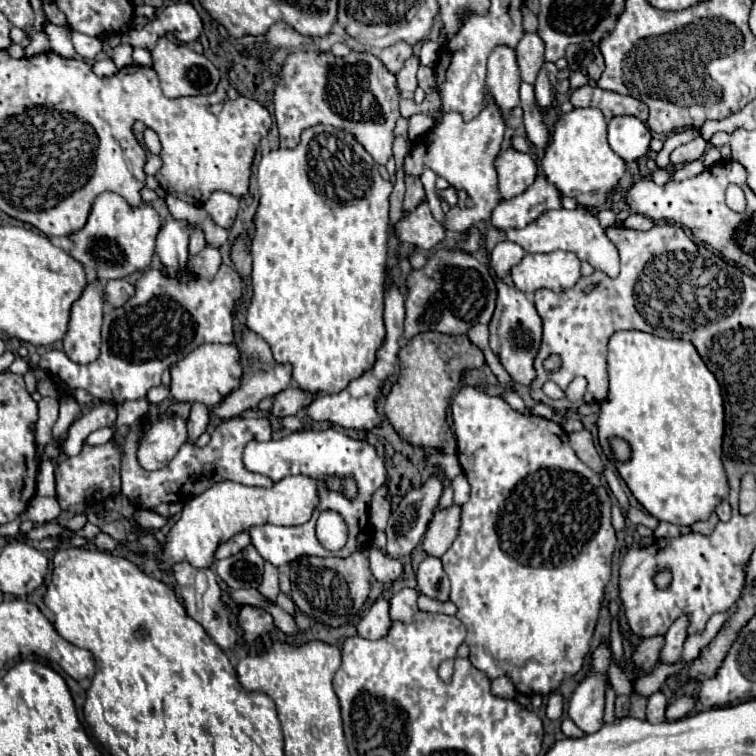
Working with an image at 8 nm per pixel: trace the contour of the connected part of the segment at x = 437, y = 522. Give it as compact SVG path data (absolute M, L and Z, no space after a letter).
M457 505L435 513L423 537L423 549L427 555L441 557L451 547L459 531L459 519L461 519L461 509Z

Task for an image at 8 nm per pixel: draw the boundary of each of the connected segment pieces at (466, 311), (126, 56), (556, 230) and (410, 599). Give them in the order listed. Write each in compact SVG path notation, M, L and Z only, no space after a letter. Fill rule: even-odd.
M439 249L423 269L413 271L407 279L407 299L405 299L405 339L411 339L423 331L439 331L447 335L463 335L475 323L489 325L495 301L497 287L489 269L481 263L479 257L469 255L459 249Z
M103 43L103 51L107 53L107 57L117 65L117 69L123 69L127 65L133 65L133 59L131 59L131 53L133 53L133 47L131 45L117 45L117 47L109 47L107 43Z
M543 211L535 221L525 225L523 229L509 229L507 239L521 245L525 253L553 253L557 249L575 253L581 261L587 261L595 269L601 269L607 275L617 275L619 271L619 255L617 247L607 239L601 229L597 217L589 211Z
M407 587L401 589L399 593L395 593L389 601L391 603L391 619L411 623L415 619L415 613L419 611L417 597L419 597L419 591L407 589Z

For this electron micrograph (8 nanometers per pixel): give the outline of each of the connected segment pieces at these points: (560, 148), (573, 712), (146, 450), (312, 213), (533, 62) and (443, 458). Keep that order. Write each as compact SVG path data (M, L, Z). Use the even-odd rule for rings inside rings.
M595 107L573 109L571 113L561 115L541 165L547 179L557 185L563 197L577 199L585 207L603 207L619 181L627 175L625 161L615 155L607 143L605 117Z
M603 643L593 653L593 671L579 683L569 701L569 717L583 733L595 733L603 725L605 679L609 663L611 663L611 649Z
M169 415L161 421L153 421L139 445L139 463L145 469L157 469L171 461L185 441L187 421L183 417Z
M331 125L309 127L301 133L301 141L297 147L275 149L263 155L257 167L257 181L259 181L261 199L253 217L253 227L255 227L251 237L253 295L247 305L247 327L257 335L261 335L271 345L271 351L277 363L293 365L293 379L299 383L301 389L313 391L313 393L337 393L351 379L357 379L361 371L367 371L373 365L375 351L383 343L381 335L385 335L383 293L385 293L385 277L387 277L385 267L387 267L387 237L389 237L389 191L393 189L393 185L381 177L379 165L349 131L335 129Z
M525 33L525 37L521 39L521 43L517 45L517 63L521 69L521 79L525 83L535 83L537 73L541 69L541 65L545 63L545 43L541 41L539 35L535 33Z
M429 453L427 455L427 463L439 467L447 479L453 479L455 475L461 473L461 465L459 459L455 455L443 455L443 453Z

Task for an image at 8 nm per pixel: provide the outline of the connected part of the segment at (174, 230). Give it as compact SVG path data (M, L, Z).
M167 221L157 235L157 255L169 277L177 277L187 269L189 227L185 221Z

